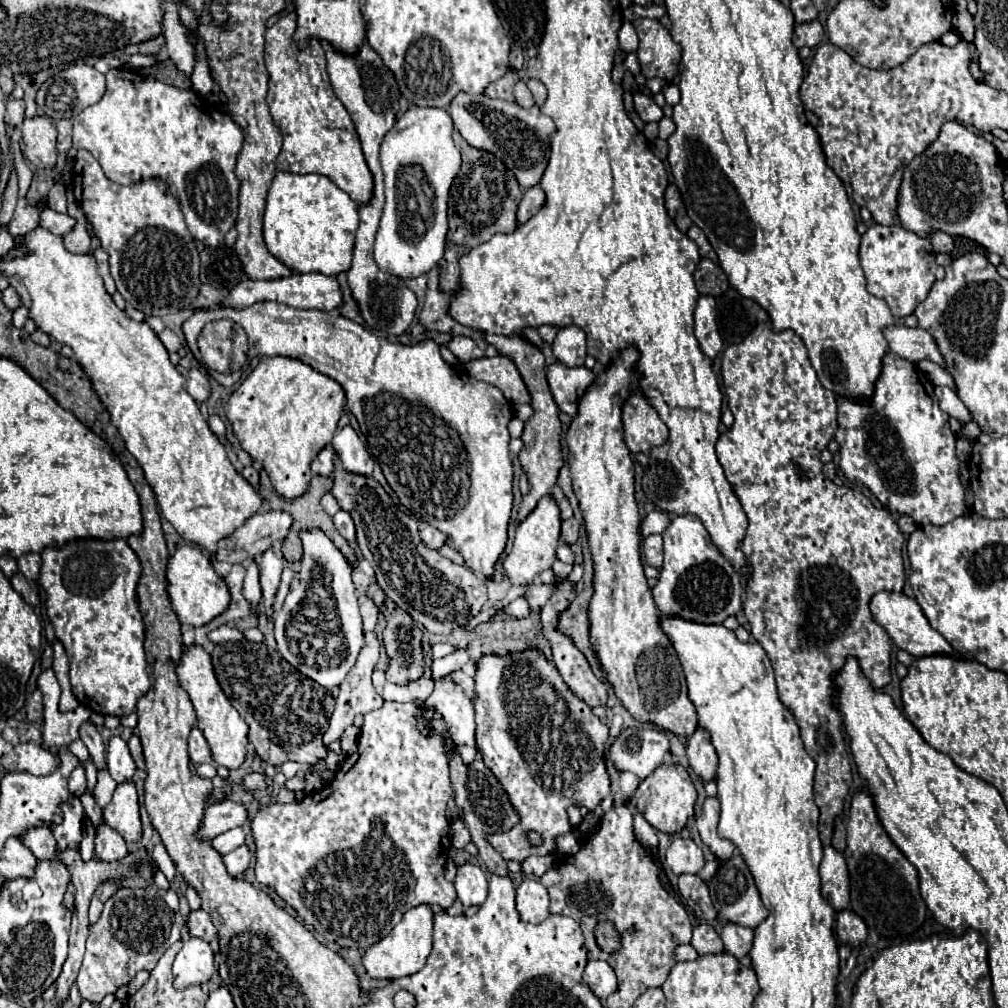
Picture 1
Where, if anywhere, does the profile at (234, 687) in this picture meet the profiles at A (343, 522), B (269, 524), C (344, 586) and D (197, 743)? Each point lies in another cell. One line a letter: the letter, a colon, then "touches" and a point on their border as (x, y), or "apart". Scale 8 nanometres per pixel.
A: apart
B: apart
C: touches (300, 671)
D: apart

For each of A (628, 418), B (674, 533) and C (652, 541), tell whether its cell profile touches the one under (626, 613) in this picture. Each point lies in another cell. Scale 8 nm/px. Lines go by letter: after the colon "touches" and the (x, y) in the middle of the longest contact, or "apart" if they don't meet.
A: touches (622, 423)
B: touches (654, 600)
C: touches (640, 550)

